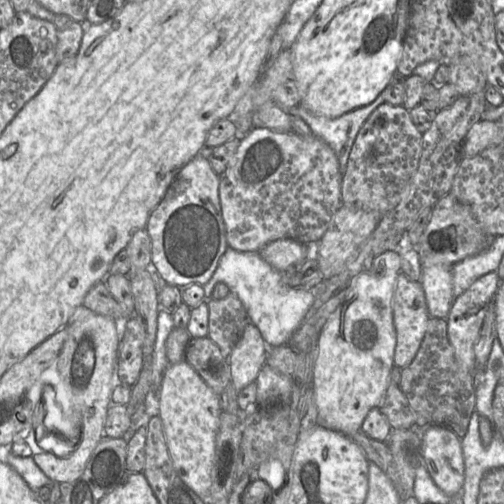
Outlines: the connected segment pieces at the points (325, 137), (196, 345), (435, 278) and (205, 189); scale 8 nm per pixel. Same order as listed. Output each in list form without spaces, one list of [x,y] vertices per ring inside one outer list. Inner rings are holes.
[[[380,93],[372,103],[334,119],[315,115],[305,110],[300,104],[284,111],[301,118],[317,138],[329,145],[338,159],[339,170],[343,175],[359,130],[369,115],[384,101],[383,94]]]
[[[208,336],[191,338],[184,360],[217,395],[222,393],[227,384],[232,383],[228,357],[222,354],[220,348]]]
[[[422,266],[420,284],[431,317],[447,319],[454,302],[452,266]]]
[[[202,154],[196,155],[177,173],[176,177],[170,184],[167,192],[165,193],[163,199],[152,211],[148,219],[146,229],[151,239],[151,263],[166,284],[174,285],[179,288],[185,288],[191,284],[199,284],[203,286],[210,280],[218,266],[220,258],[228,247],[228,244],[226,240],[226,229],[222,218],[222,211],[219,199],[219,175],[214,172],[209,161]]]

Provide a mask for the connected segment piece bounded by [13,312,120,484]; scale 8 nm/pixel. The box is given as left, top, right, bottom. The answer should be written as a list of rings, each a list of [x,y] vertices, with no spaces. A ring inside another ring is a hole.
[[[93,312],[67,324],[67,336],[57,358],[57,368],[81,413],[80,438],[71,449],[68,449],[68,455],[58,456],[39,447],[37,441],[41,439],[42,434],[48,432],[43,422],[45,411],[41,408],[41,403],[38,406],[36,404],[31,415],[23,414],[28,426],[15,435],[13,442],[25,442],[30,447],[37,466],[54,482],[61,484],[79,478],[93,450],[104,436],[104,423],[107,410],[112,404],[112,391],[119,383],[117,376],[119,342],[116,320],[108,316]]]

